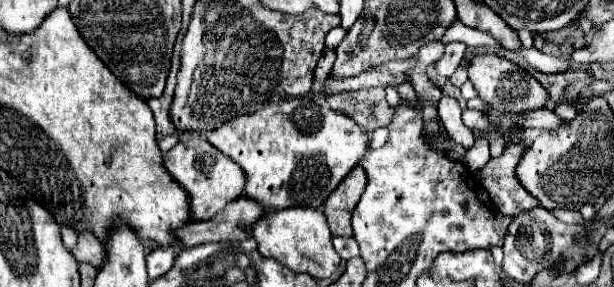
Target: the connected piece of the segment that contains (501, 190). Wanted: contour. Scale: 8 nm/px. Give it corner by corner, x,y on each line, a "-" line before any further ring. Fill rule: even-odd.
521,142
509,144
499,158
489,160
485,168
479,170
481,186
493,198
497,210
513,218
525,210
533,210
539,206
537,198
533,198
515,178
515,166
519,164
523,152
525,148

